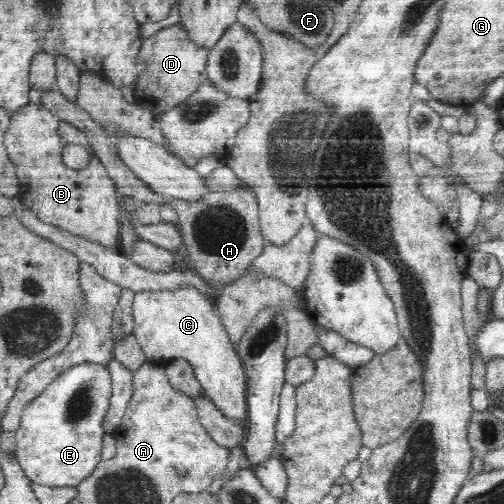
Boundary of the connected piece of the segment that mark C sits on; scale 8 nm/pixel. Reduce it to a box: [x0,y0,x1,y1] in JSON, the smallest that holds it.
[132,286,248,426]

